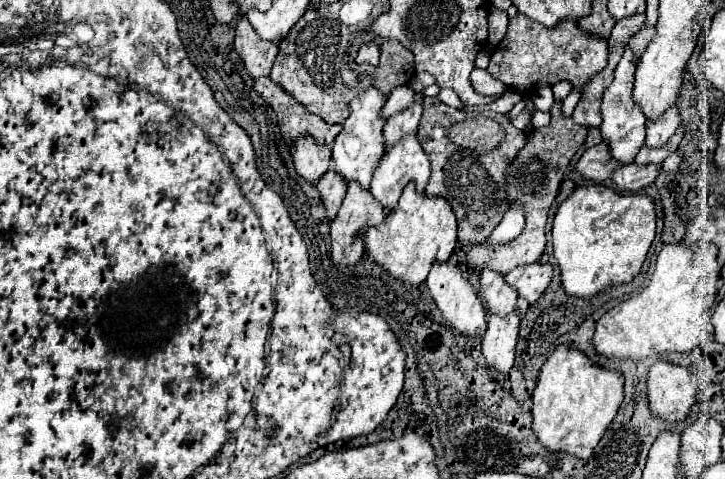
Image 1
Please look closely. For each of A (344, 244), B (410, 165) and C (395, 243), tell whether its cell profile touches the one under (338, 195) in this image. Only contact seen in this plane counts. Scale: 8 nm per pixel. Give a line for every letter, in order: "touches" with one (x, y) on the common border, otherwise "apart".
A: touches (341, 204)
B: apart
C: apart

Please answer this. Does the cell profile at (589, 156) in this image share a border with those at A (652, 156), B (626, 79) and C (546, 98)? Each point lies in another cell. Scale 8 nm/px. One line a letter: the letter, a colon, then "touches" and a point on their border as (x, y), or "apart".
A: apart
B: touches (609, 153)
C: apart

